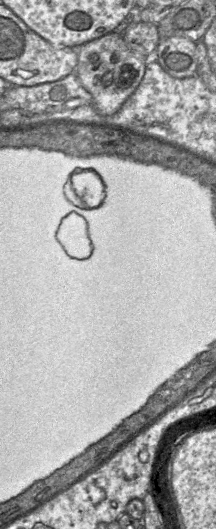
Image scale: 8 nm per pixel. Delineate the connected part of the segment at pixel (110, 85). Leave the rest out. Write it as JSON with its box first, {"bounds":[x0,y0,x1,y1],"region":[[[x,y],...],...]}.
{"bounds":[74,32,145,115],"region":[[[118,32],[83,44],[77,50],[78,62],[74,74],[92,96],[94,106],[103,115],[116,113],[140,84],[145,68],[145,58],[132,51]]]}

